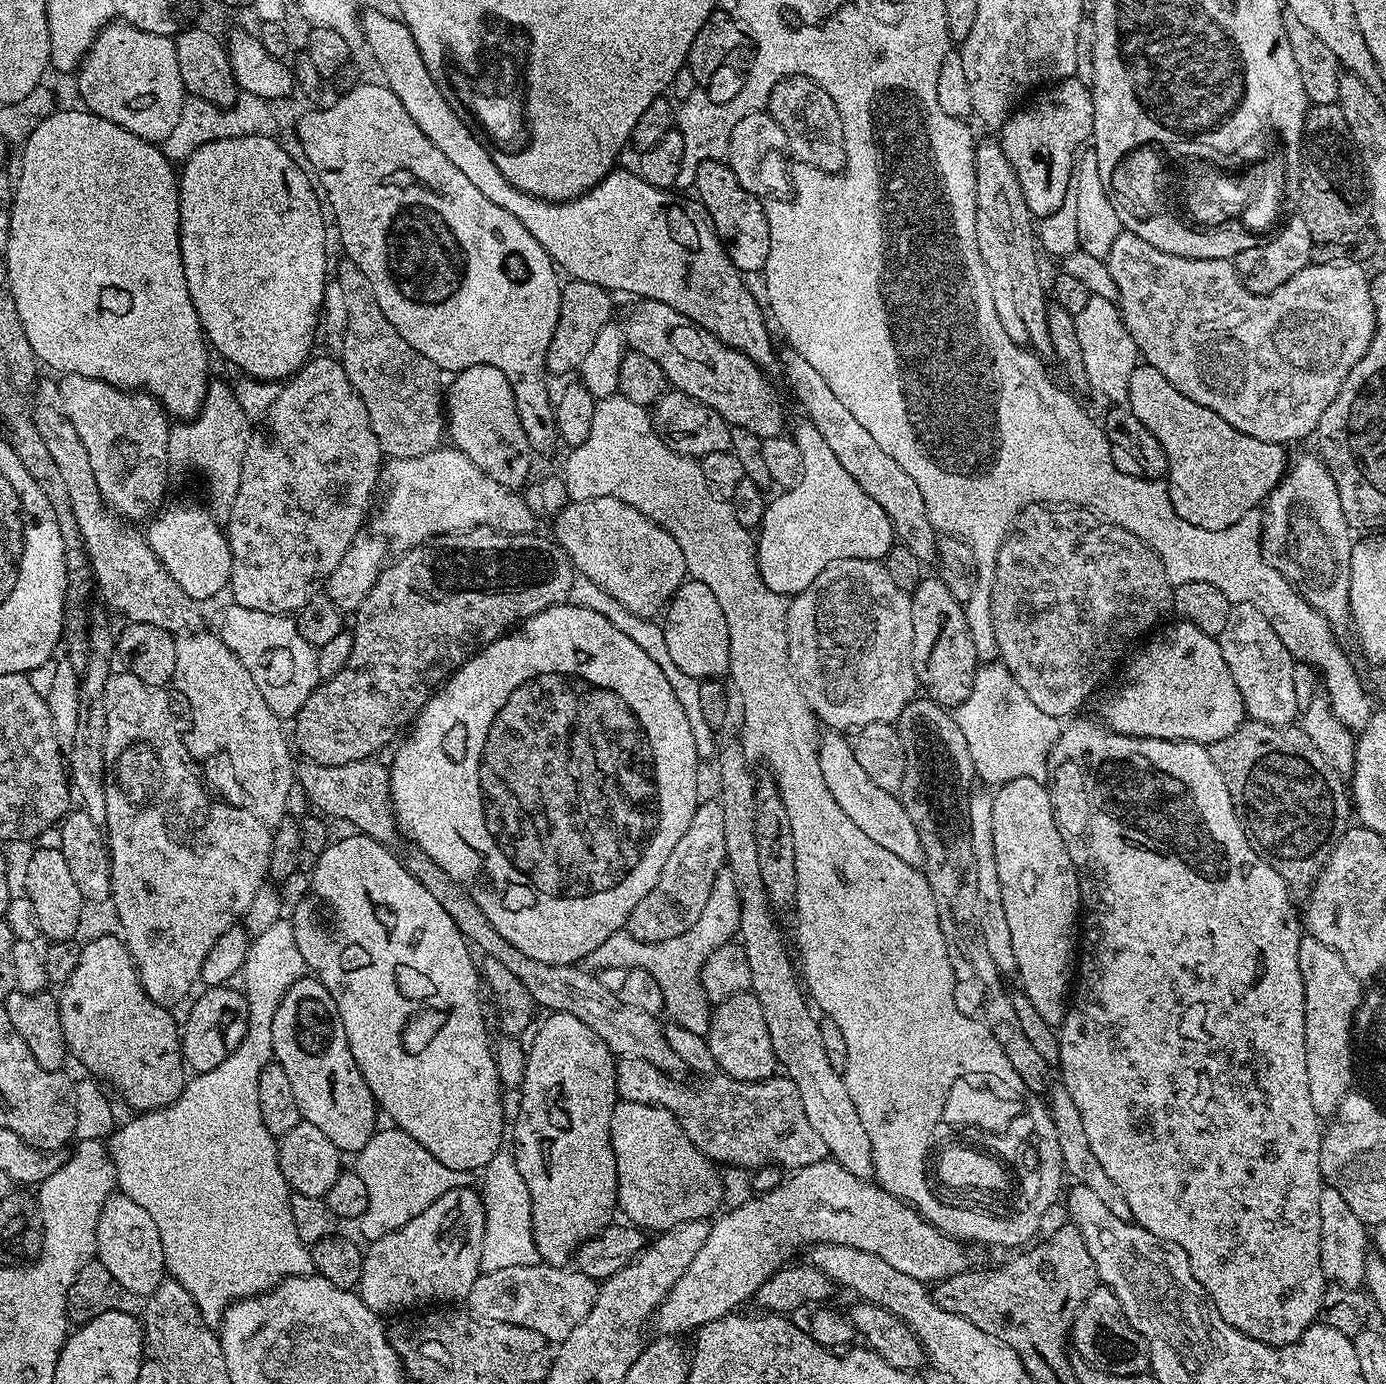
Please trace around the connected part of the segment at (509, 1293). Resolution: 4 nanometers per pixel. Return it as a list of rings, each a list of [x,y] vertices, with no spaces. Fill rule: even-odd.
[[[537,1262],[526,1266],[506,1266],[506,1270],[481,1272],[470,1286],[466,1308],[477,1320],[493,1324],[513,1324],[542,1334],[550,1342],[570,1338],[574,1326],[586,1318],[594,1306],[597,1281],[572,1266]]]

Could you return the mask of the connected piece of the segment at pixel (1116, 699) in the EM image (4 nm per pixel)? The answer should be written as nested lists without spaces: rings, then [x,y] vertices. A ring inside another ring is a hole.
[[[1177,619],[1175,623],[1157,627],[1139,645],[1141,648],[1127,657],[1128,665],[1124,669],[1121,667],[1099,689],[1095,697],[1095,715],[1104,727],[1118,734],[1163,740],[1193,740],[1207,746],[1234,734],[1234,730],[1244,723],[1246,713],[1242,694],[1238,694],[1234,674],[1230,674],[1230,666],[1226,666],[1226,658],[1222,658],[1219,639],[1198,630],[1198,626],[1188,620]]]

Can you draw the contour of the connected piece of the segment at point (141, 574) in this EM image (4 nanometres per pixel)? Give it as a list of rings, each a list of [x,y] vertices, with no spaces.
[[[55,407],[44,408],[35,413],[36,425],[40,427],[62,478],[66,478],[66,490],[70,490],[70,502],[82,530],[84,548],[88,551],[88,561],[92,564],[95,587],[104,595],[105,602],[129,623],[146,623],[159,626],[173,634],[188,634],[203,627],[201,605],[182,590],[170,578],[164,564],[154,554],[145,535],[134,529],[129,521],[109,508],[102,498],[102,490],[94,478],[94,469],[86,459],[82,442],[75,439],[76,431],[68,417],[58,414]]]

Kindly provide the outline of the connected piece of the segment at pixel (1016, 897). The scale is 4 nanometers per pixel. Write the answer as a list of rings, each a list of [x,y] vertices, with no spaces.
[[[1014,778],[1010,782],[999,785],[995,789],[992,805],[994,806],[994,863],[998,865],[998,886],[1002,886],[1002,906],[1006,909],[1006,922],[1010,926],[1010,943],[1014,946],[1015,979],[1020,979],[1020,988],[1028,999],[1030,1007],[1044,1024],[1058,1026],[1064,1021],[1064,1012],[1068,1009],[1070,985],[1074,980],[1074,961],[1078,956],[1078,921],[1082,916],[1080,907],[1080,883],[1074,862],[1070,862],[1070,854],[1066,850],[1066,842],[1062,842],[1062,834],[1058,834],[1058,826],[1054,822],[1051,791],[1041,781],[1034,778]]]

